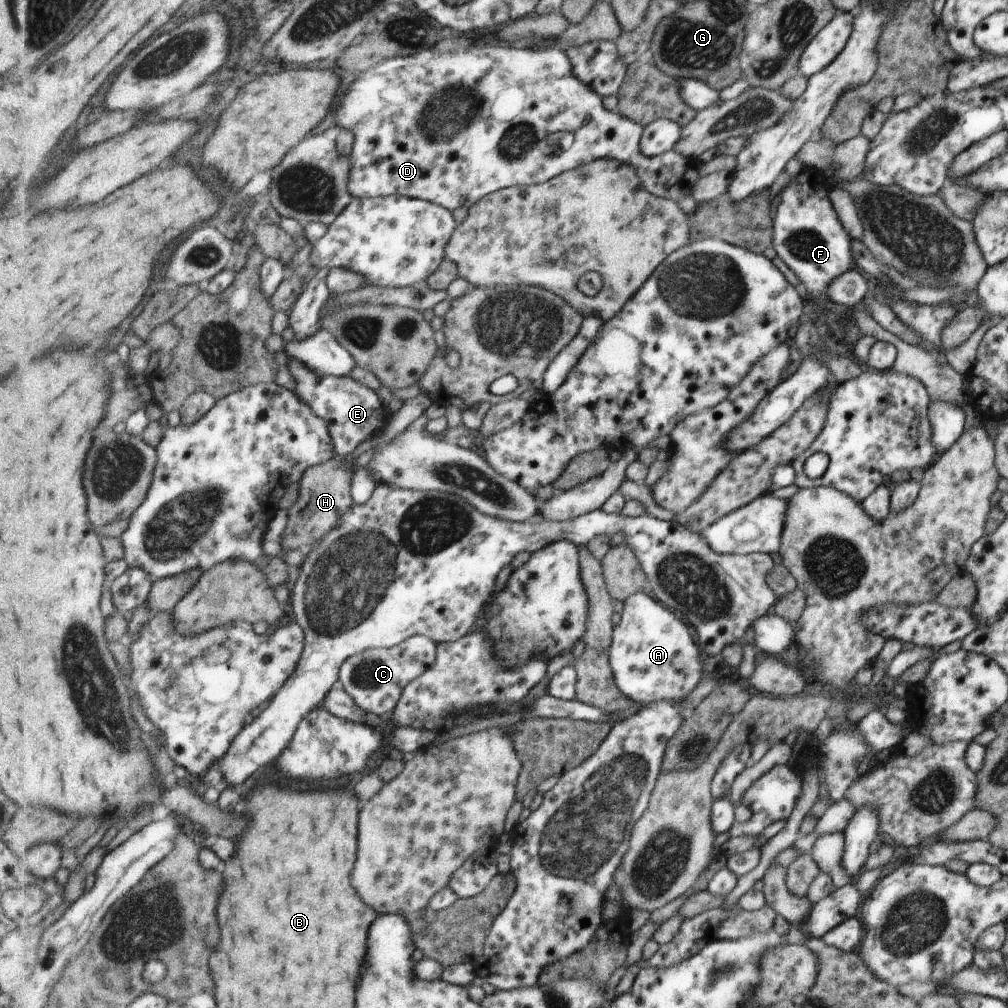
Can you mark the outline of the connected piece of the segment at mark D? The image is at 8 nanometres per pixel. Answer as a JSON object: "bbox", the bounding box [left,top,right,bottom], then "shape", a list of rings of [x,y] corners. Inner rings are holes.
{"bbox":[335,43,703,211],"shape":[[[500,43],[494,46],[481,44],[481,46],[468,48],[466,51],[455,50],[440,53],[439,51],[427,50],[427,52],[421,52],[417,56],[400,56],[387,59],[374,69],[369,69],[365,73],[359,74],[357,80],[351,84],[345,93],[335,114],[337,128],[349,130],[349,132],[354,134],[356,140],[351,154],[352,171],[350,178],[350,191],[355,199],[401,195],[412,199],[423,199],[438,203],[442,207],[447,207],[450,211],[463,208],[463,206],[471,209],[482,198],[489,196],[491,193],[497,193],[501,189],[546,183],[567,171],[578,169],[580,166],[589,165],[590,162],[606,159],[607,157],[617,159],[623,164],[631,163],[638,170],[643,186],[651,194],[673,199],[674,201],[683,200],[683,198],[689,196],[693,182],[697,178],[701,178],[696,172],[697,167],[703,161],[701,159],[695,159],[691,162],[684,154],[677,152],[673,152],[672,155],[648,157],[642,151],[644,126],[619,112],[615,113],[607,110],[603,106],[602,96],[595,89],[586,85],[574,73],[574,66],[568,54],[557,47],[553,48],[553,46],[547,50],[528,50],[524,44],[516,46]],[[551,142],[555,142],[559,146],[559,154],[549,154],[549,150],[553,148]]]}

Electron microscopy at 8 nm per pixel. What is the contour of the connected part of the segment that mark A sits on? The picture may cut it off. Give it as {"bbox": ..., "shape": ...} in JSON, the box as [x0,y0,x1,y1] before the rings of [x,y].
{"bbox":[610,592,703,705],"shape":[[[645,592],[635,593],[624,602],[620,621],[614,626],[610,665],[623,695],[645,705],[687,696],[703,672],[701,654],[685,624]]]}

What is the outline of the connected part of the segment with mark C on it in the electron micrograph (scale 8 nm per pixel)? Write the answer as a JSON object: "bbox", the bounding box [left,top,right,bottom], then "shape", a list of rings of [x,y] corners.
{"bbox":[339,635,438,720],"shape":[[[415,635],[394,647],[377,647],[354,654],[340,670],[339,685],[363,710],[386,720],[396,710],[404,688],[436,663],[438,644],[427,635]]]}

